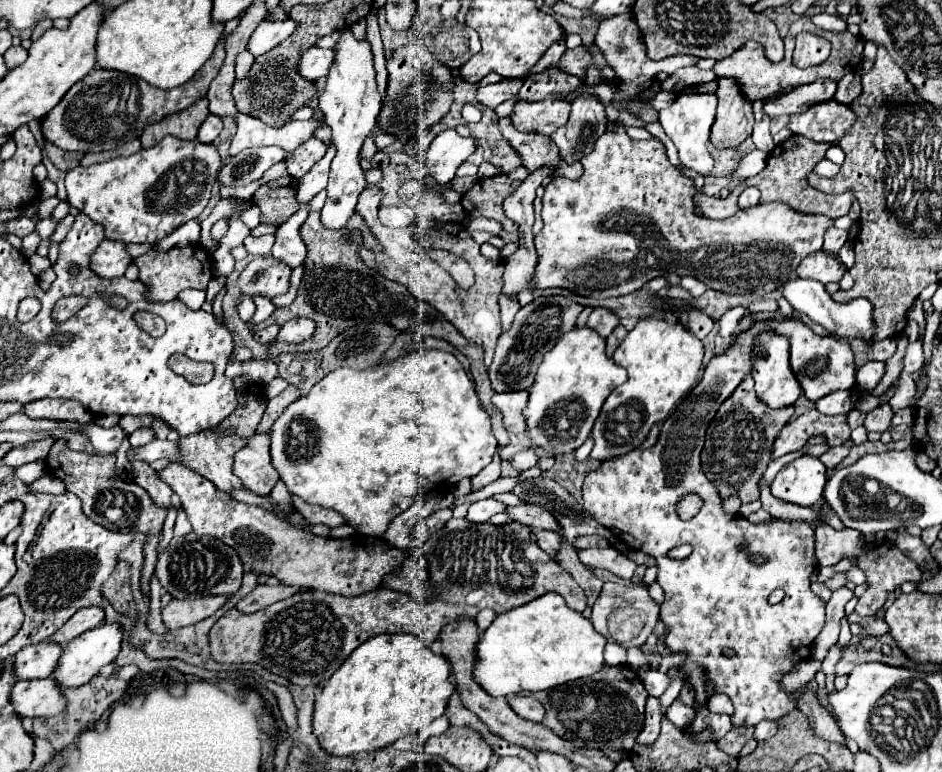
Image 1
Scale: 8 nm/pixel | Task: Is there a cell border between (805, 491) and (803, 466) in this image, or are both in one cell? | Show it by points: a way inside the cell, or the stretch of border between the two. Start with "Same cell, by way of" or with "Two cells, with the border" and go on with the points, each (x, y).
Same cell, by way of (809, 480)

